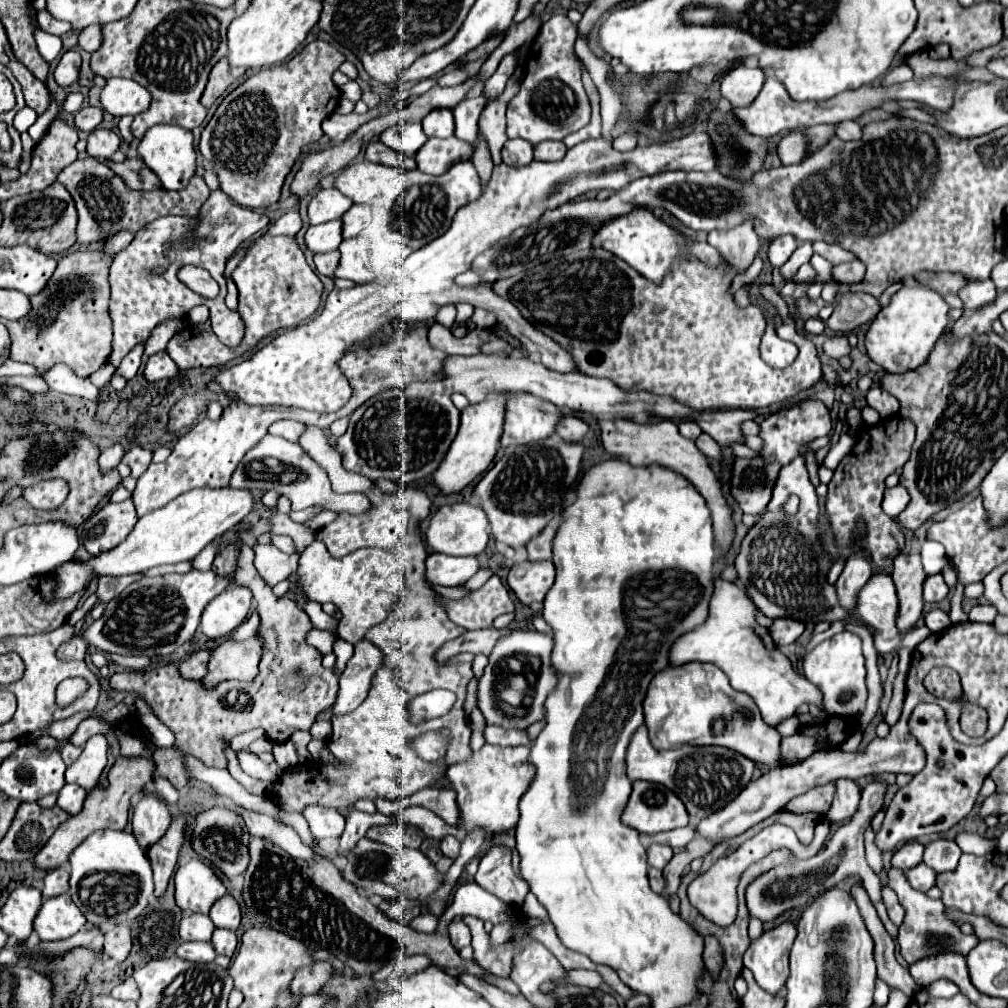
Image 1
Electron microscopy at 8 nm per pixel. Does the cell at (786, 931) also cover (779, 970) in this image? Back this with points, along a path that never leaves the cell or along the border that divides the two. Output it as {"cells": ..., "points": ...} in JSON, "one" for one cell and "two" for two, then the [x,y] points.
{"cells":"one","points":[[785,951]]}

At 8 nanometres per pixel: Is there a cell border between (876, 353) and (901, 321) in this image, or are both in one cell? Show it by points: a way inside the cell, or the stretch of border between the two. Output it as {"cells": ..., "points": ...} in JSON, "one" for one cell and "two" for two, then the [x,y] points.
{"cells":"one","points":[[891,339]]}

